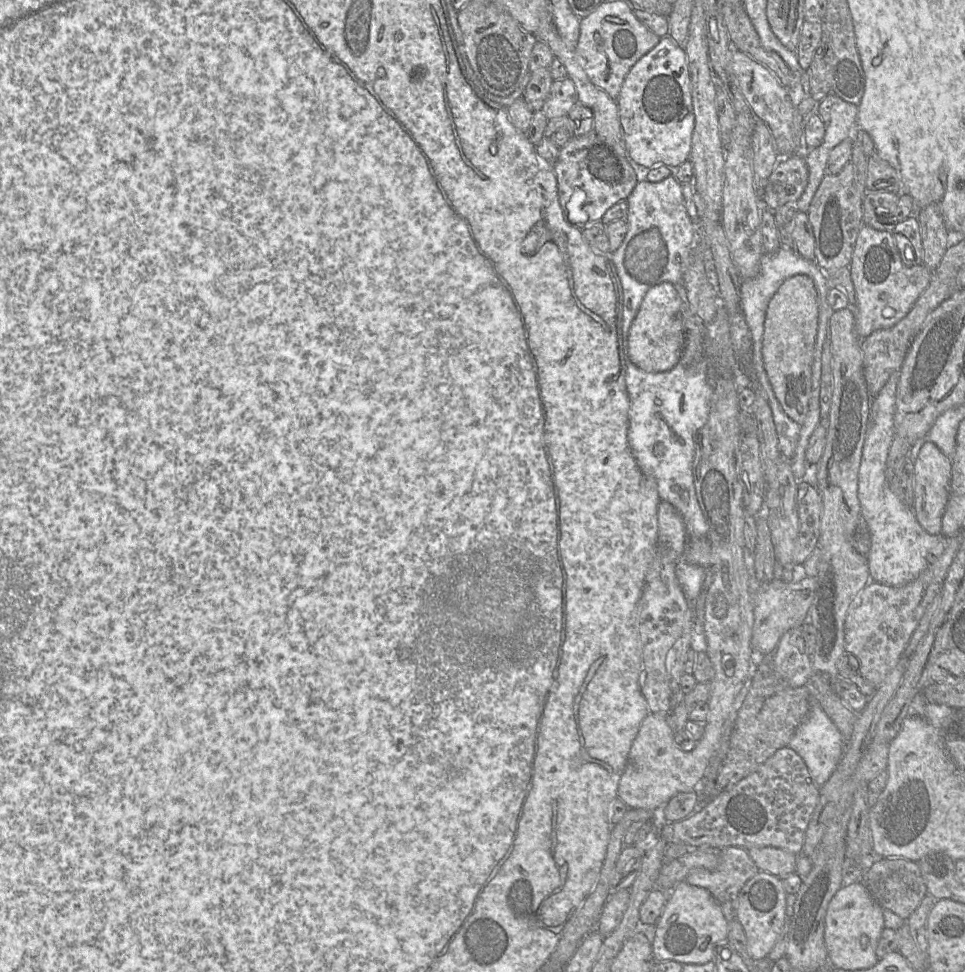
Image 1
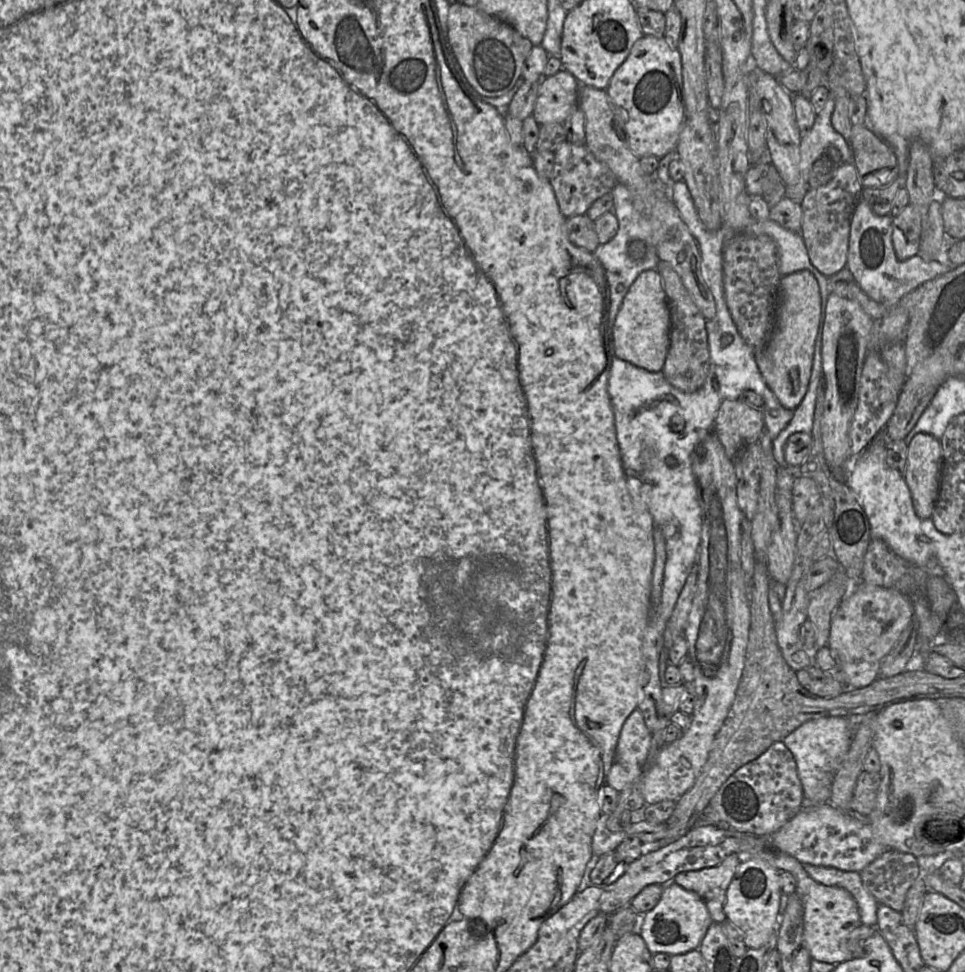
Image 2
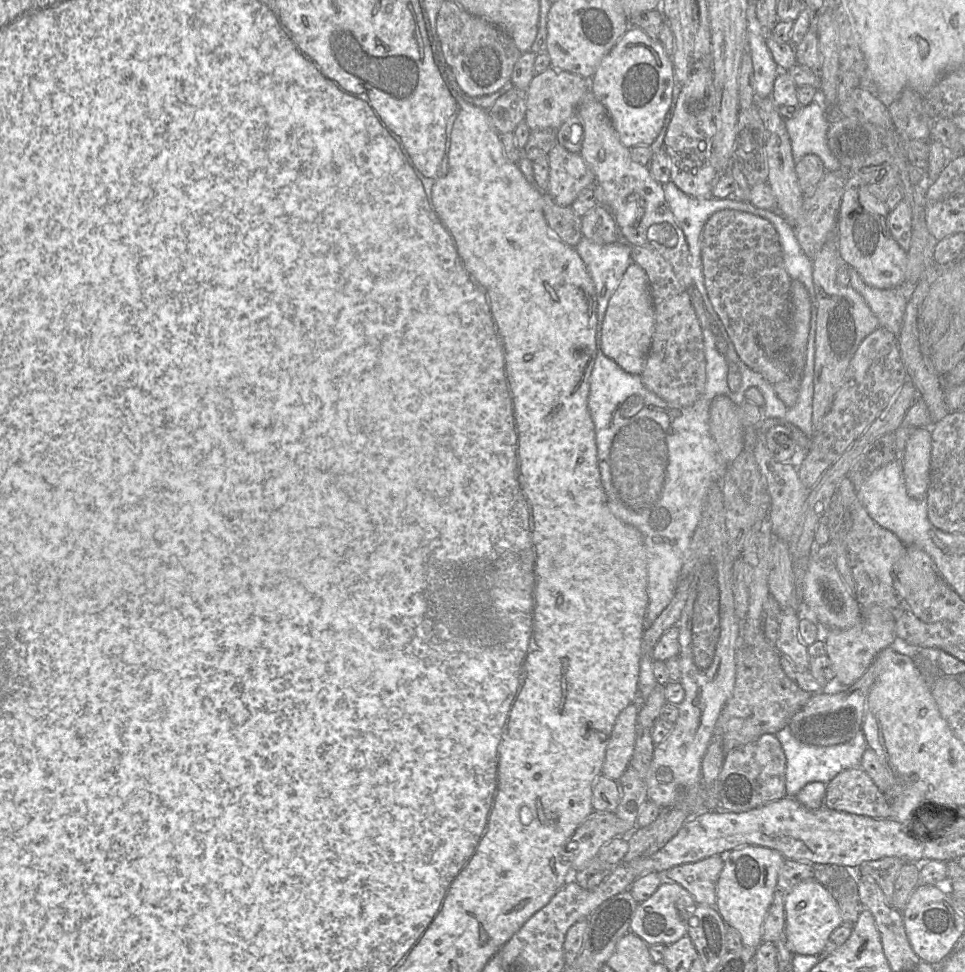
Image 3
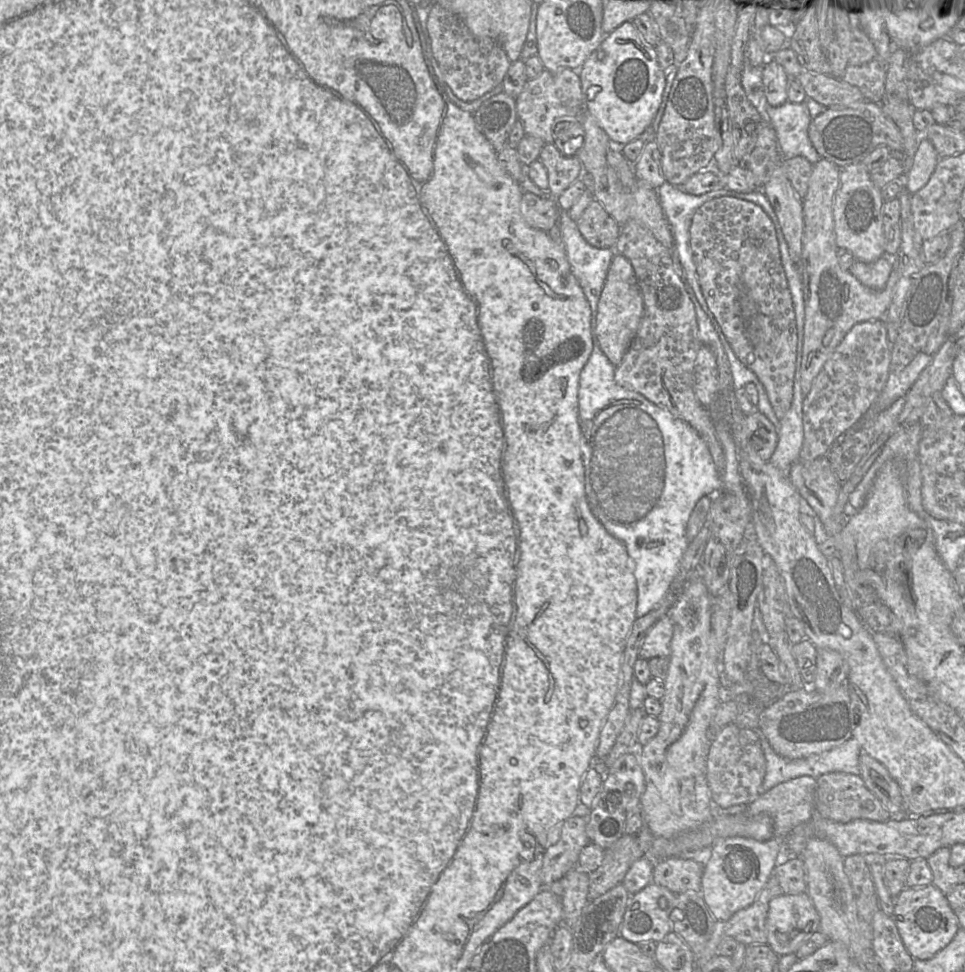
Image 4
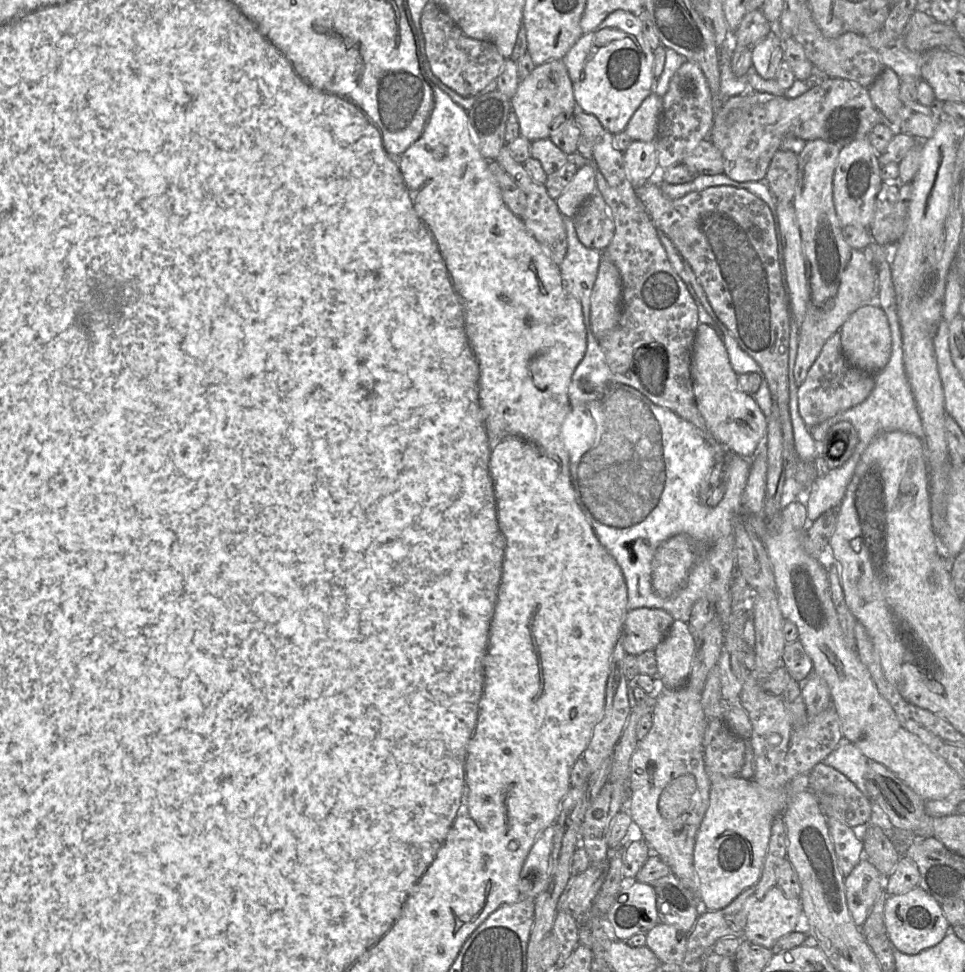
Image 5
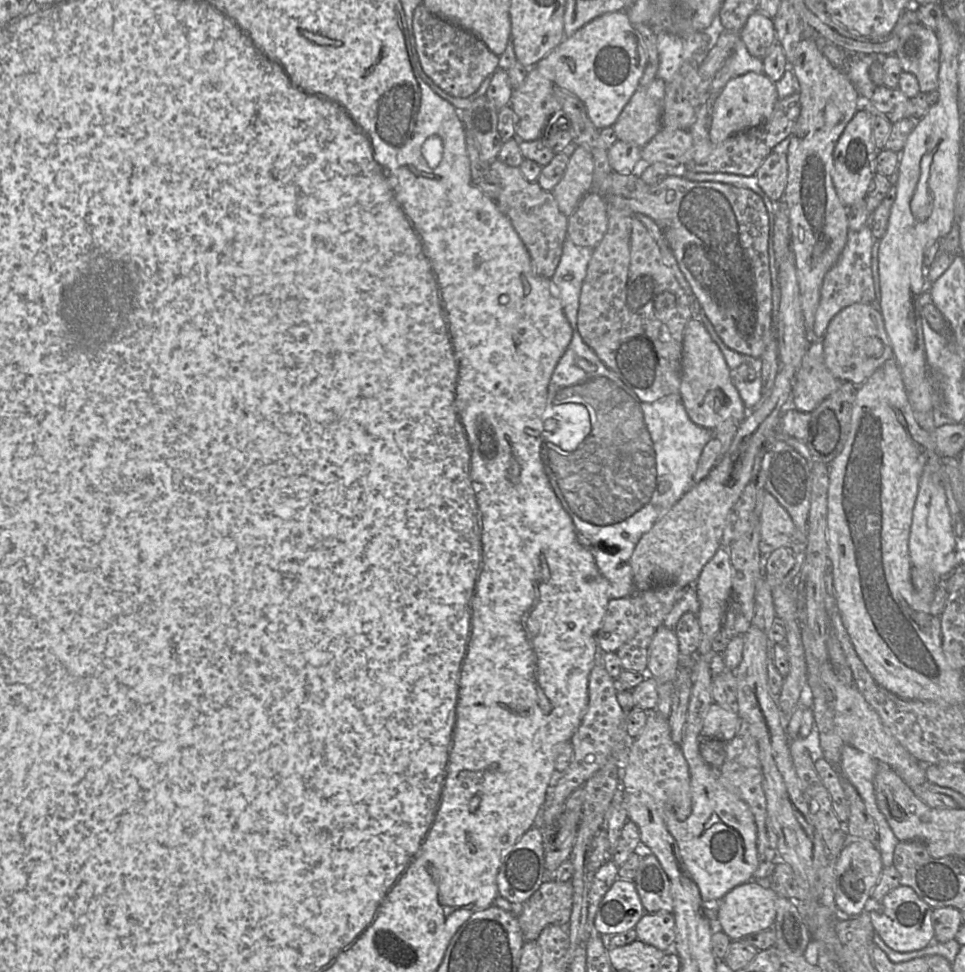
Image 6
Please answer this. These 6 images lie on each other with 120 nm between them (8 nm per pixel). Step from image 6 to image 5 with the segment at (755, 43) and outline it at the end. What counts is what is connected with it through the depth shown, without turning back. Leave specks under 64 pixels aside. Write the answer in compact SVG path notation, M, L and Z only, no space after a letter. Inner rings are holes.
M775 31L762 39L753 49L753 67L763 79L776 79L782 60L782 38Z

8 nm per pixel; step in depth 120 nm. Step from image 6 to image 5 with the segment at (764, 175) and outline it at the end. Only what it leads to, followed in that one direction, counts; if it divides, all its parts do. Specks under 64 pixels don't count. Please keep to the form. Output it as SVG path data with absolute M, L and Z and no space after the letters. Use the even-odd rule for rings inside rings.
M778 150L770 162L764 182L777 201L792 202L800 182L798 154Z

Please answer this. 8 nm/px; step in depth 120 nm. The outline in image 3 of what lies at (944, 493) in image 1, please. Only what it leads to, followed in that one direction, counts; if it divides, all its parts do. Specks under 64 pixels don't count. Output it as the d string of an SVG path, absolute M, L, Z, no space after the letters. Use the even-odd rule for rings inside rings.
M931 428L914 429L902 452L905 485L917 500L926 499L930 482Z

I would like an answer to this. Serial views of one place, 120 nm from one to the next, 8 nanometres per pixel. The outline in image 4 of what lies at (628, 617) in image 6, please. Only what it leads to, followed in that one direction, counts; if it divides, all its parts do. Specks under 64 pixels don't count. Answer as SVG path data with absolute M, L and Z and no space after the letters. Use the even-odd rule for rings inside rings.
M667 614L647 632L639 651L639 657L645 660L654 657L670 657L673 635L674 624Z

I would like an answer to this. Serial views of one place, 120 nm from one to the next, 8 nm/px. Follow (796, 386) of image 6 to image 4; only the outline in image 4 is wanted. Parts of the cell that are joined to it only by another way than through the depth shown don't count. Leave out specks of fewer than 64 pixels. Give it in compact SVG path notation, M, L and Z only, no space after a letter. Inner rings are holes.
M885 322L858 323L847 333L804 397L802 461L826 456L847 432L860 424L888 381L891 361L891 344Z

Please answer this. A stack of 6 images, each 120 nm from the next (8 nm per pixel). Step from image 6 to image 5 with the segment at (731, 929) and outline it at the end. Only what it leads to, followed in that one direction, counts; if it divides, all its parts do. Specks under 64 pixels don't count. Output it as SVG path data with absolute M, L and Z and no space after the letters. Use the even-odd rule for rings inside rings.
M774 886L750 910L744 939L772 948L779 938L794 931L808 934L801 900L788 898L778 886Z

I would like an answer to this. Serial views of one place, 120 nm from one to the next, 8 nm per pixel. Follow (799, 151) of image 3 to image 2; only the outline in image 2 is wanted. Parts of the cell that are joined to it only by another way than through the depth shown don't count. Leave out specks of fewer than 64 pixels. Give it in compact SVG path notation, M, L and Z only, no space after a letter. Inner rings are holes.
M829 98L824 108L816 114L812 128L801 133L799 179L805 194L810 190L808 177L813 163L825 153L830 146L836 147L842 155L842 163L852 162L852 150L850 144L833 127L831 116L835 102Z

